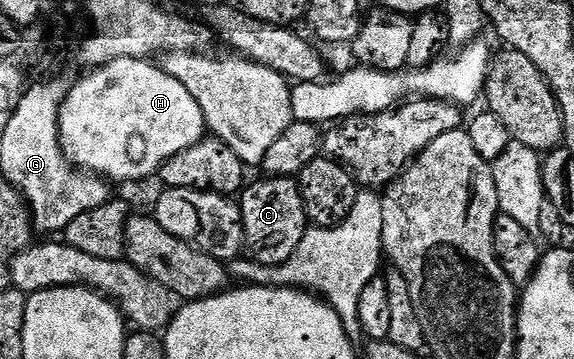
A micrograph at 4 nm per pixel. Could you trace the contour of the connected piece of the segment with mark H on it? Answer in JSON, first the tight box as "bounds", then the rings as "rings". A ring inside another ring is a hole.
{"bounds":[59,59,207,183],"rings":[[[114,59],[105,64],[104,67],[88,70],[84,79],[79,79],[76,83],[73,83],[73,86],[68,90],[65,101],[59,107],[59,140],[65,157],[74,167],[79,168],[80,171],[98,175],[108,181],[116,179],[119,183],[135,183],[138,179],[149,178],[150,175],[152,178],[163,163],[169,161],[169,157],[197,145],[205,138],[207,123],[203,120],[201,105],[197,105],[197,101],[193,101],[189,89],[185,89],[185,85],[181,85],[181,81],[177,81],[177,77],[173,77],[169,72],[163,70],[162,66],[155,64],[154,67],[153,64],[154,62],[146,59]]]}

